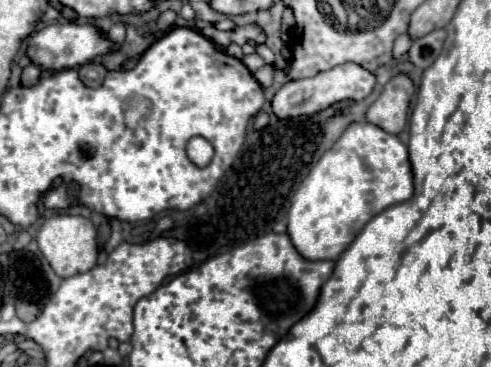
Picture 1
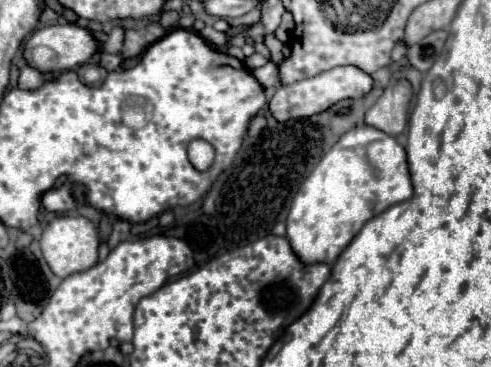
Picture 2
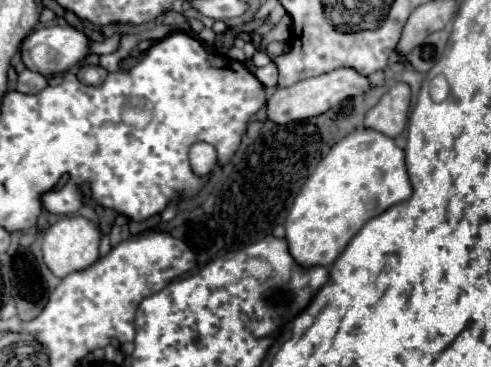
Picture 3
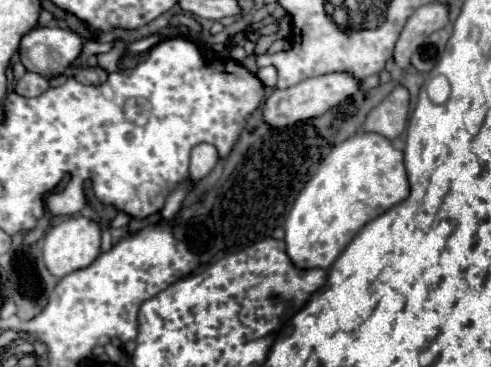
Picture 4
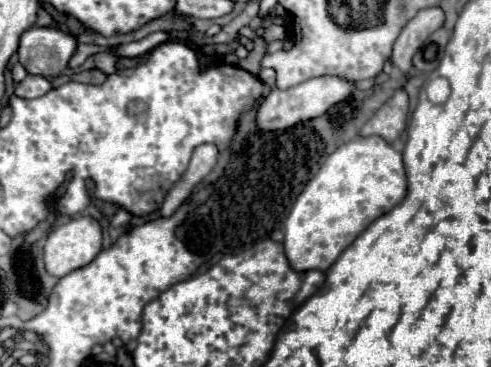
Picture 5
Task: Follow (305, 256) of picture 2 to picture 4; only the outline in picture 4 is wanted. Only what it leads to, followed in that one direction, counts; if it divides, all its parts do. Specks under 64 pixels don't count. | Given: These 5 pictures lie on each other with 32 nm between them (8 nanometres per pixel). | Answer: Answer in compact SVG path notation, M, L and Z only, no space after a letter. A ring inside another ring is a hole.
M356 132L348 140L332 148L332 152L320 162L316 174L304 184L294 200L294 206L286 218L286 250L298 268L330 268L340 252L352 242L352 238L376 216L390 210L394 204L408 198L410 184L404 168L404 156L392 146L392 142L376 132Z

